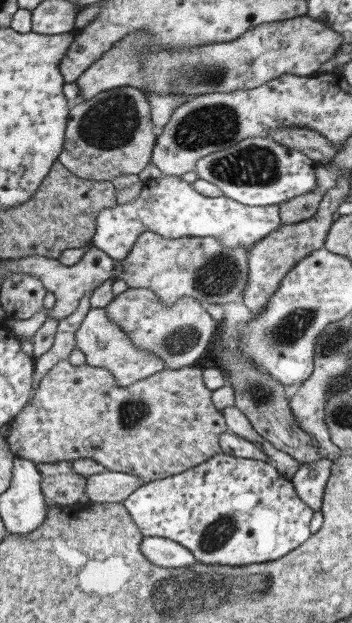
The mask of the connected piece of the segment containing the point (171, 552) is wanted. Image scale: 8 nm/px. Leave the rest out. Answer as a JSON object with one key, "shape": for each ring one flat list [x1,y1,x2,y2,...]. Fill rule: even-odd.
{"shape":[[143,537,139,547,148,561,162,568,187,567,197,561,184,546,164,537]]}

